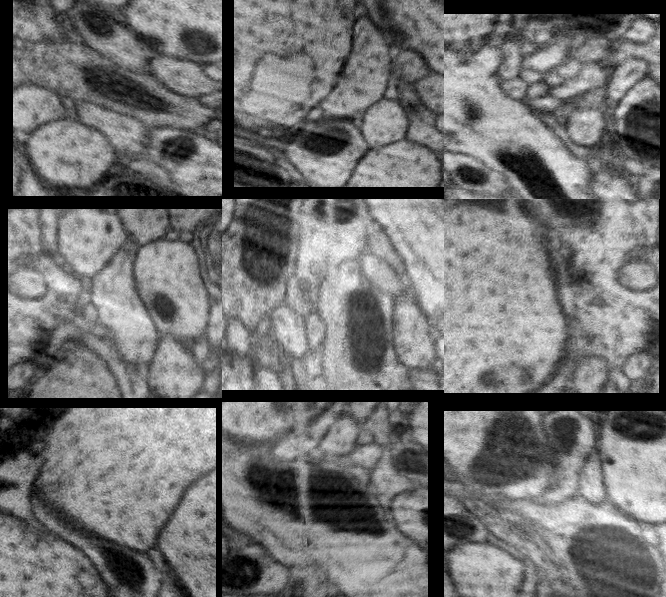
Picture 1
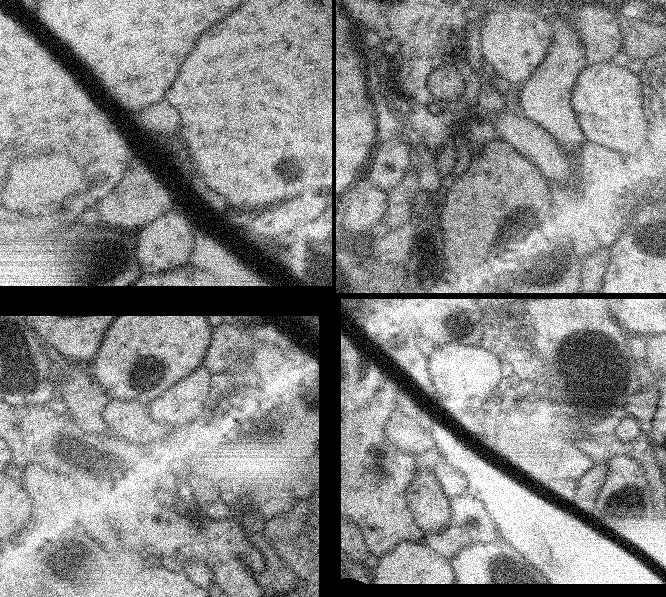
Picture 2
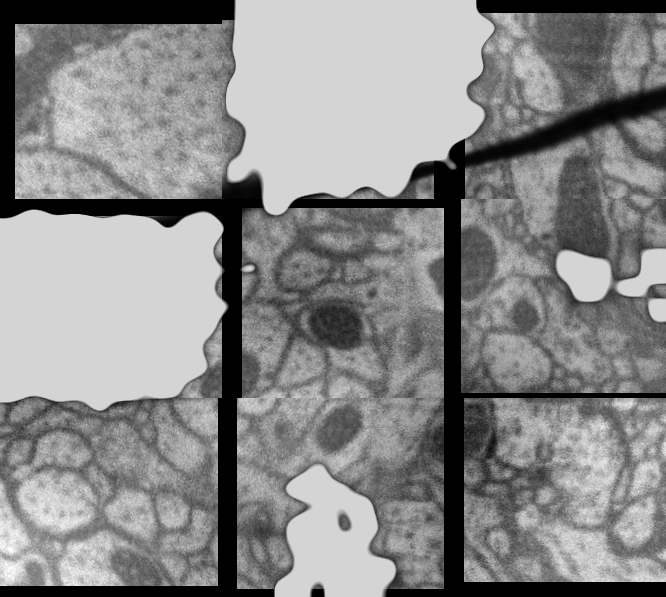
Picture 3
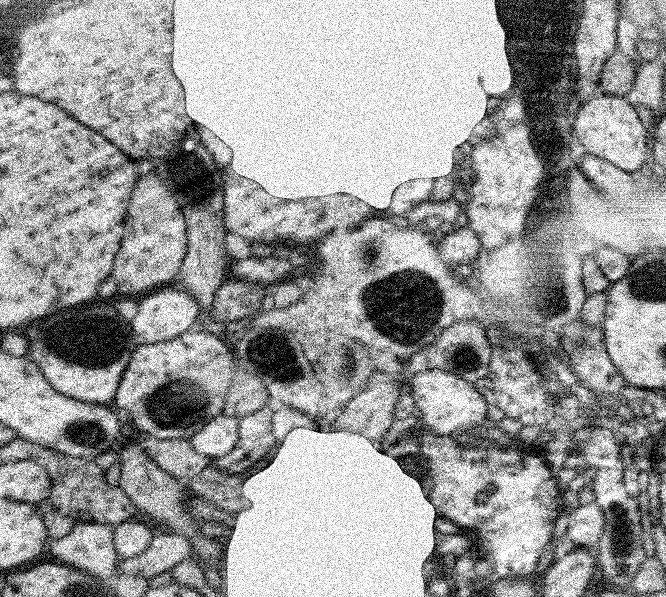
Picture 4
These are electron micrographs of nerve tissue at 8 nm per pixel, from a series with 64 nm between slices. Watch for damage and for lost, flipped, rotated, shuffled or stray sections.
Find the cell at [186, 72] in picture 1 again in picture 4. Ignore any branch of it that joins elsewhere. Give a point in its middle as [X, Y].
[177, 457]

